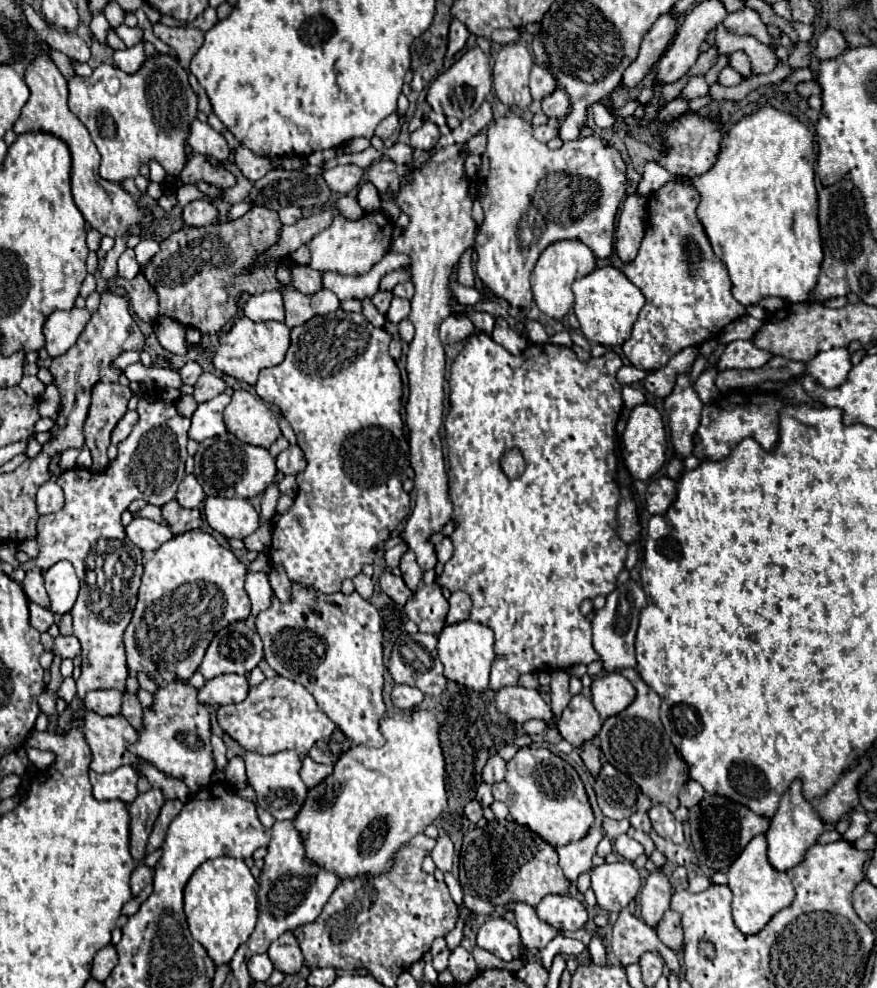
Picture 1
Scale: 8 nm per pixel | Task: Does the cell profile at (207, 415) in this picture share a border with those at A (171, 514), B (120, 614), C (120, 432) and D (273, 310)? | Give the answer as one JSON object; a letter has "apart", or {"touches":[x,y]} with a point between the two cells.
{"A":"apart","B":{"touches":[188,428]},"C":"apart","D":"apart"}

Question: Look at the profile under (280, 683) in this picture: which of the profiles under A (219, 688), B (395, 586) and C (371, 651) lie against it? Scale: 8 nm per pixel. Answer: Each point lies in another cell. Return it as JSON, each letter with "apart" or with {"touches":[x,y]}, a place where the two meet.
{"A":{"touches":[237,702]},"B":"apart","C":{"touches":[312,697]}}

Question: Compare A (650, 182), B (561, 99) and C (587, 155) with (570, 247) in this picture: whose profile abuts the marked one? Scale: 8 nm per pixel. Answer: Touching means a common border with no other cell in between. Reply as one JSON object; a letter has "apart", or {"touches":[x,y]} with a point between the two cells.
{"A":"apart","B":"apart","C":{"touches":[549,245]}}

